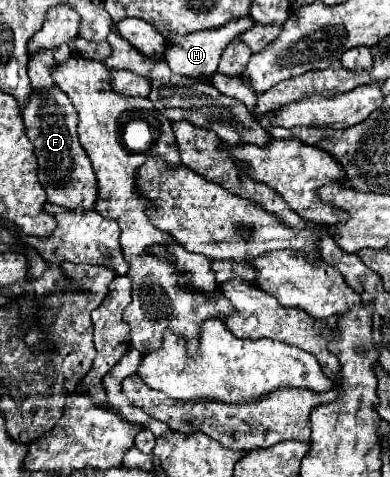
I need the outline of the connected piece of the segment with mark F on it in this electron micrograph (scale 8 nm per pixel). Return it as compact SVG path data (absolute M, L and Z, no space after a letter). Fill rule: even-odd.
M52 86L50 90L42 92L32 92L22 118L28 138L34 144L34 154L38 158L38 180L46 190L48 202L70 210L94 208L98 194L96 176L88 154L78 142L78 116L68 96L58 86Z

